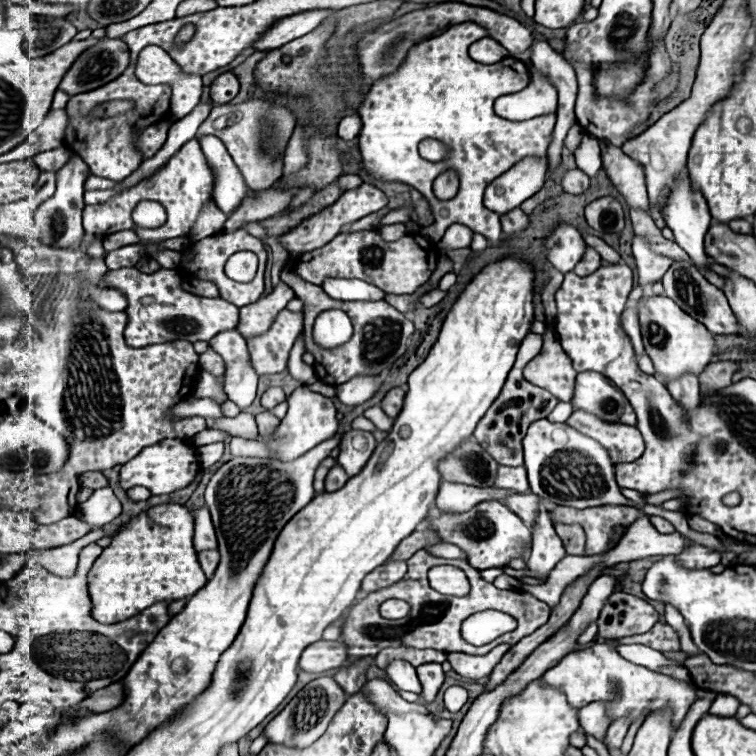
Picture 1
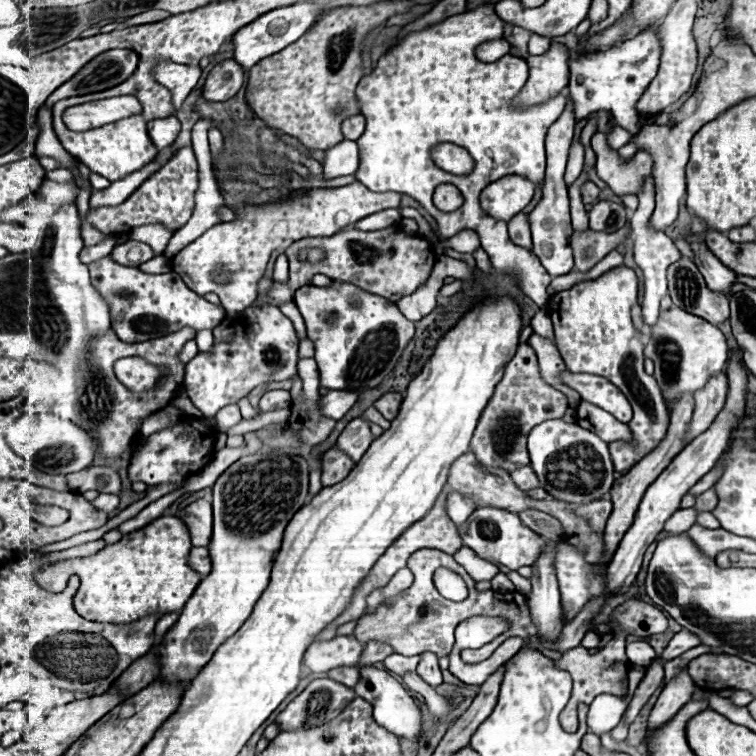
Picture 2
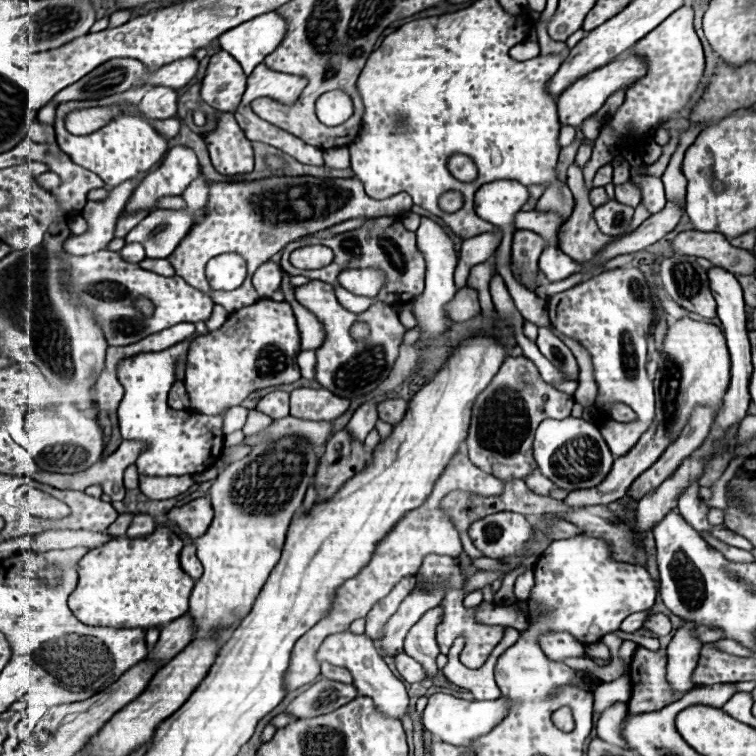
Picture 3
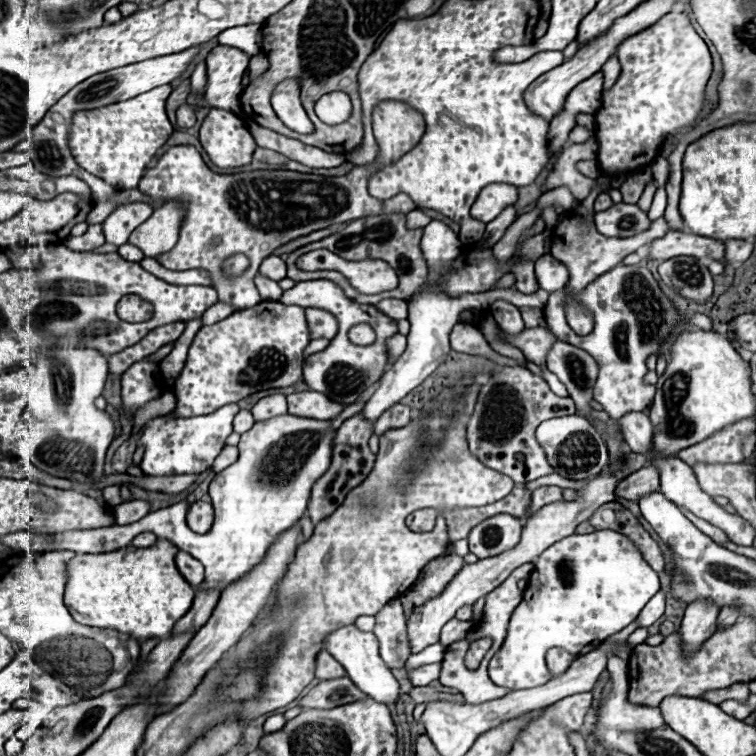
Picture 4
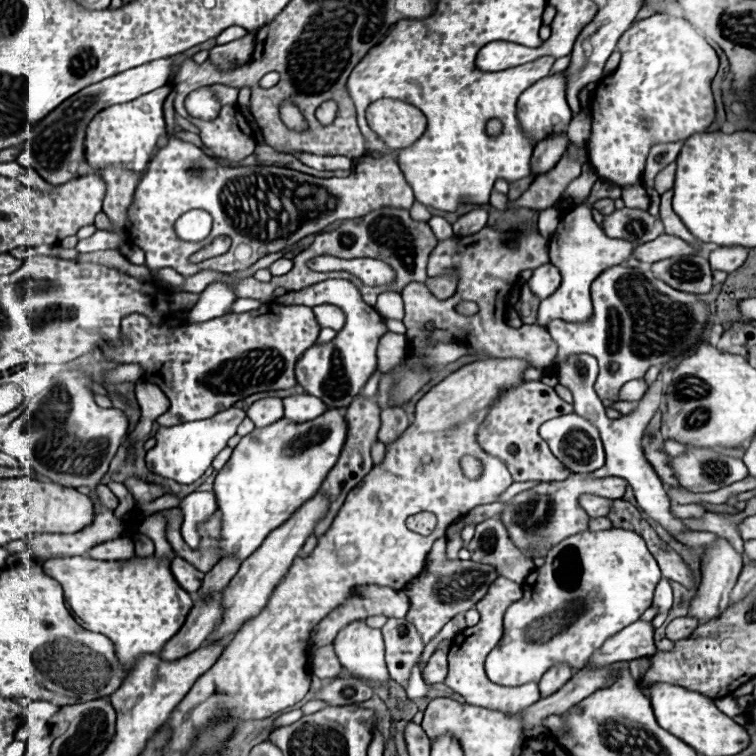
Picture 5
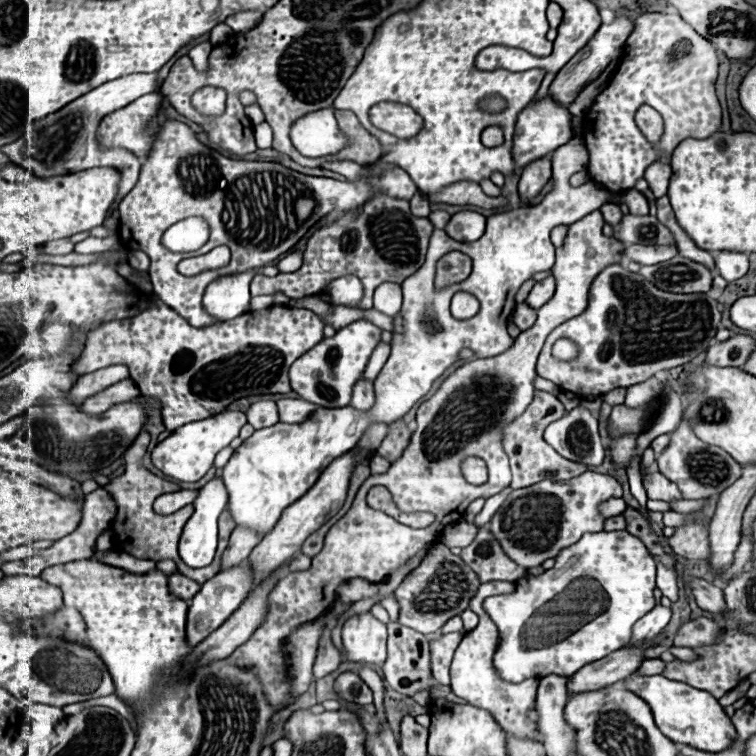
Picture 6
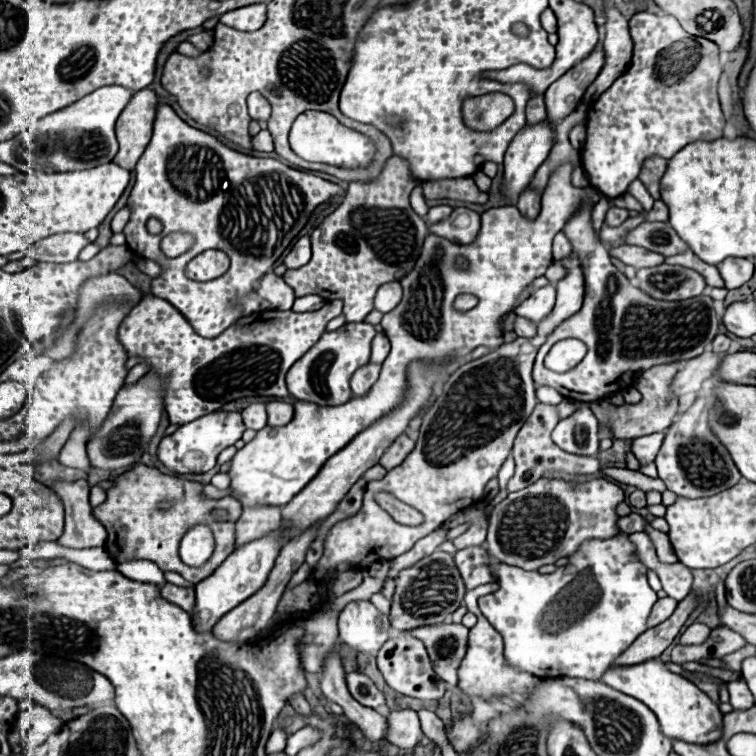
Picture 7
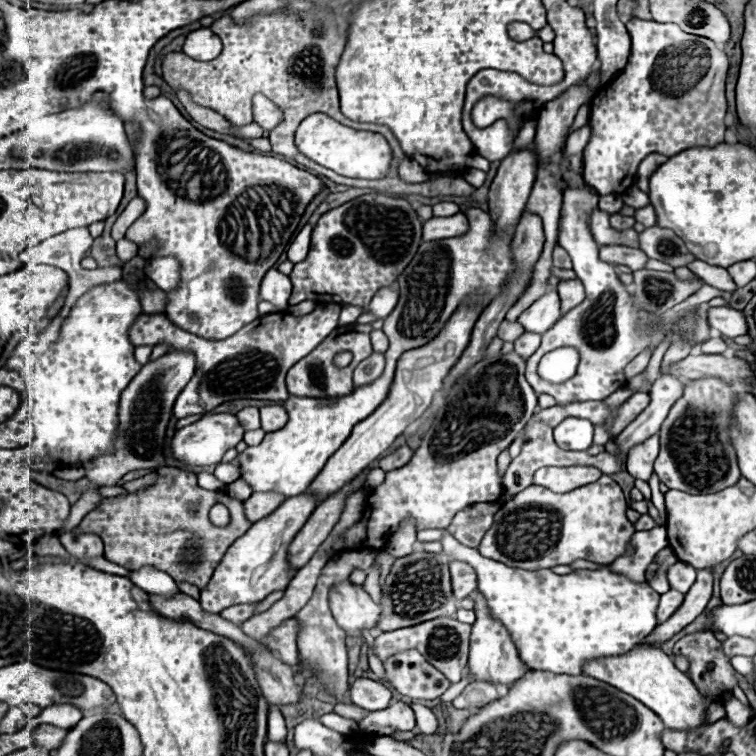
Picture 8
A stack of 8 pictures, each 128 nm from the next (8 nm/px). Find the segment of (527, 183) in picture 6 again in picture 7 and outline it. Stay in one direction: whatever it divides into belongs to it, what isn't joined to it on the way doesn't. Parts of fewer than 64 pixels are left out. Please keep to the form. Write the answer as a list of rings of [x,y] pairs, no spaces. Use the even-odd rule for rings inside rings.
[[[524,190],[522,196],[518,198],[516,208],[522,212],[522,216],[526,216],[528,220],[536,220],[536,216],[540,214],[540,196],[532,190]]]

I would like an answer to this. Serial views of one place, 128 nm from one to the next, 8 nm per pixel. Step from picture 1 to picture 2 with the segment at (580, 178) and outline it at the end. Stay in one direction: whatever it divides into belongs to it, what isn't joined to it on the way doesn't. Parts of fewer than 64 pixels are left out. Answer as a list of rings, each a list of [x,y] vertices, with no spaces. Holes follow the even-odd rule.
[[[586,182],[582,186],[582,200],[584,200],[584,204],[598,202],[598,194],[600,194],[600,188],[594,182]]]

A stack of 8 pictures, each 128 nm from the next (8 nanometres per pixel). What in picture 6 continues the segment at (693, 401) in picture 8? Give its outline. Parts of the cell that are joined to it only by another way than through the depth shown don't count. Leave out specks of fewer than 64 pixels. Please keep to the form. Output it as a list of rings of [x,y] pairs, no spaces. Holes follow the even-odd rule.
[[[682,420],[678,428],[670,434],[670,444],[658,456],[658,470],[678,486],[682,498],[686,500],[704,500],[716,496],[742,476],[742,466],[734,458],[730,458],[722,448],[702,442],[694,434],[688,420]]]

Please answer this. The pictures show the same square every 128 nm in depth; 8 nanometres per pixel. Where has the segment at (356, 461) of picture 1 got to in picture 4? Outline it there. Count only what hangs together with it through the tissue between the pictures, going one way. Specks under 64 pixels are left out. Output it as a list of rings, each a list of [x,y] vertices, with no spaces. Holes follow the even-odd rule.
[[[432,220],[426,228],[424,228],[424,236],[422,236],[422,252],[424,258],[428,262],[428,266],[434,268],[448,268],[454,258],[460,254],[460,240],[458,236],[440,220]],[[514,286],[512,288],[498,288],[498,290],[490,290],[486,294],[466,294],[462,298],[448,298],[446,294],[442,294],[440,290],[432,288],[428,290],[426,294],[420,294],[418,298],[414,298],[410,304],[408,304],[408,316],[410,316],[410,334],[408,334],[408,348],[406,352],[386,370],[386,374],[382,374],[380,378],[380,388],[372,394],[372,398],[366,402],[362,414],[366,420],[374,422],[384,410],[388,410],[390,406],[398,404],[410,390],[414,390],[416,386],[420,386],[442,362],[446,362],[448,354],[450,354],[450,342],[448,342],[448,336],[454,328],[454,324],[458,322],[458,314],[462,310],[468,310],[468,308],[488,308],[492,302],[496,300],[506,300],[510,304],[516,304],[516,306],[534,306],[534,308],[542,308],[548,300],[548,292],[544,290],[538,290],[534,296],[524,296],[520,294]]]

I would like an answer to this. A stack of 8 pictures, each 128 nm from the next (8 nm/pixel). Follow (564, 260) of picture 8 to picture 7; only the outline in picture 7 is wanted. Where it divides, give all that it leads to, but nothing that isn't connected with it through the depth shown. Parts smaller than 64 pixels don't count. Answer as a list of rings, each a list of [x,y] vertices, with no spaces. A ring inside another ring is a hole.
[[[566,164],[554,172],[554,176],[548,182],[548,188],[542,194],[542,212],[534,222],[524,218],[516,206],[502,206],[502,208],[492,208],[486,210],[480,218],[480,232],[474,242],[466,246],[458,246],[446,238],[438,238],[430,234],[422,246],[422,254],[418,256],[418,262],[406,278],[400,280],[404,288],[404,298],[402,302],[382,318],[382,328],[384,334],[388,336],[392,350],[386,356],[386,362],[382,362],[380,378],[372,386],[370,394],[364,394],[362,398],[352,398],[350,402],[342,406],[314,406],[314,402],[296,402],[294,404],[294,418],[288,426],[280,428],[264,428],[256,434],[252,442],[248,442],[244,448],[236,452],[232,458],[230,466],[230,480],[232,488],[242,494],[242,504],[244,506],[254,506],[254,504],[266,504],[266,506],[284,506],[288,504],[324,466],[324,462],[334,456],[338,450],[342,450],[358,432],[374,424],[378,418],[394,410],[402,400],[406,392],[406,366],[410,360],[462,360],[468,352],[472,352],[476,346],[490,346],[498,348],[502,346],[502,328],[500,320],[504,314],[508,314],[518,298],[518,294],[538,276],[544,276],[546,268],[554,262],[568,258],[572,248],[566,236],[562,236],[562,226],[566,224],[566,218],[570,218],[576,208],[580,208],[584,201],[596,204],[605,196],[593,187],[574,188],[570,184],[570,174],[574,166]],[[458,258],[466,258],[468,268],[462,270],[458,266]],[[460,294],[474,294],[478,298],[478,306],[468,310],[468,312],[458,312],[454,310],[454,300]]]

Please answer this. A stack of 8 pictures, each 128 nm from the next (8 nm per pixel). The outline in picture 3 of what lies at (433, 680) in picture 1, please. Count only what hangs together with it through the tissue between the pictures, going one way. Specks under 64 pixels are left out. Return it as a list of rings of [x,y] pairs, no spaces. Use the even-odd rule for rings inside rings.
[[[430,608],[406,634],[404,638],[404,652],[408,656],[412,656],[414,660],[422,662],[422,666],[426,668],[428,676],[432,678],[438,668],[434,664],[434,658],[440,654],[438,652],[438,644],[436,644],[436,626],[442,620],[442,608]]]

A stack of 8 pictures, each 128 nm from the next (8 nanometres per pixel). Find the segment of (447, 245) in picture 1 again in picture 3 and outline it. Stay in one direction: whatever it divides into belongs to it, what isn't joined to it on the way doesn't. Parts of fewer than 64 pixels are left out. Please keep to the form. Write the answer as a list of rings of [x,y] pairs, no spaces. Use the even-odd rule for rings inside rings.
[[[496,228],[494,232],[486,232],[482,236],[474,236],[474,238],[462,242],[462,250],[460,250],[458,266],[456,266],[456,286],[458,288],[466,286],[466,280],[470,274],[468,270],[472,266],[488,260],[492,256],[492,252],[496,250],[500,240],[502,240],[502,230]]]

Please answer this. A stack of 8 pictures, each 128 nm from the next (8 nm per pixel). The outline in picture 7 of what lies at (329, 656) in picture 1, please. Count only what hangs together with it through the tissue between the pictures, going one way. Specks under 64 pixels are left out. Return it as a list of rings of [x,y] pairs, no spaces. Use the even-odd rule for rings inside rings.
[[[370,600],[348,602],[338,616],[340,642],[364,654],[376,654],[382,648],[388,640],[388,628],[388,614],[380,612]]]

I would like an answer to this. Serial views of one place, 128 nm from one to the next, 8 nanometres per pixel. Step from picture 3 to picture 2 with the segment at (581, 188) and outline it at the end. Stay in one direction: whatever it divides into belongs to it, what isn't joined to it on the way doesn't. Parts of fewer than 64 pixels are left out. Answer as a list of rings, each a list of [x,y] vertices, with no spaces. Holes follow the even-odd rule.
[[[574,140],[570,146],[570,158],[568,158],[568,168],[566,168],[566,182],[574,182],[584,166],[584,148],[580,144],[580,140]],[[630,224],[614,234],[602,234],[602,232],[594,232],[590,228],[584,232],[572,232],[570,248],[574,254],[574,262],[576,262],[574,268],[580,272],[590,270],[610,250],[614,250],[620,242],[624,242],[628,238],[628,234],[630,234]]]

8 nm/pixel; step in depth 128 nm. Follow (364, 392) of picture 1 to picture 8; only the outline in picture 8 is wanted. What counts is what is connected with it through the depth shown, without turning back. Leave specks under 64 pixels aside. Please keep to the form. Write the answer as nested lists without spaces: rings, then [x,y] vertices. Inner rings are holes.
[[[264,406],[260,408],[260,422],[264,432],[274,432],[280,430],[288,420],[288,414],[282,406]]]

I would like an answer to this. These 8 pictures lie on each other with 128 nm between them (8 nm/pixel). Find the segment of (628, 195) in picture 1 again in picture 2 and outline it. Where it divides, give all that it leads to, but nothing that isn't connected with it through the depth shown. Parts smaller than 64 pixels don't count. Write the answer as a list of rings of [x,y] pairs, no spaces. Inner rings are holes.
[[[604,134],[592,136],[592,150],[596,152],[596,174],[604,180],[614,194],[638,194],[642,186],[642,178],[652,172],[652,154],[640,150],[634,158],[622,162],[616,150],[610,150]]]

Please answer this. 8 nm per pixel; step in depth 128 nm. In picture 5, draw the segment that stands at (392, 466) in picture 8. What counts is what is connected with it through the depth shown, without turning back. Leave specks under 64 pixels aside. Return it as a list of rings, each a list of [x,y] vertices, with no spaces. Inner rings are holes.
[[[384,408],[382,410],[382,428],[378,432],[378,440],[386,446],[400,438],[400,434],[410,426],[408,416],[402,408]]]

